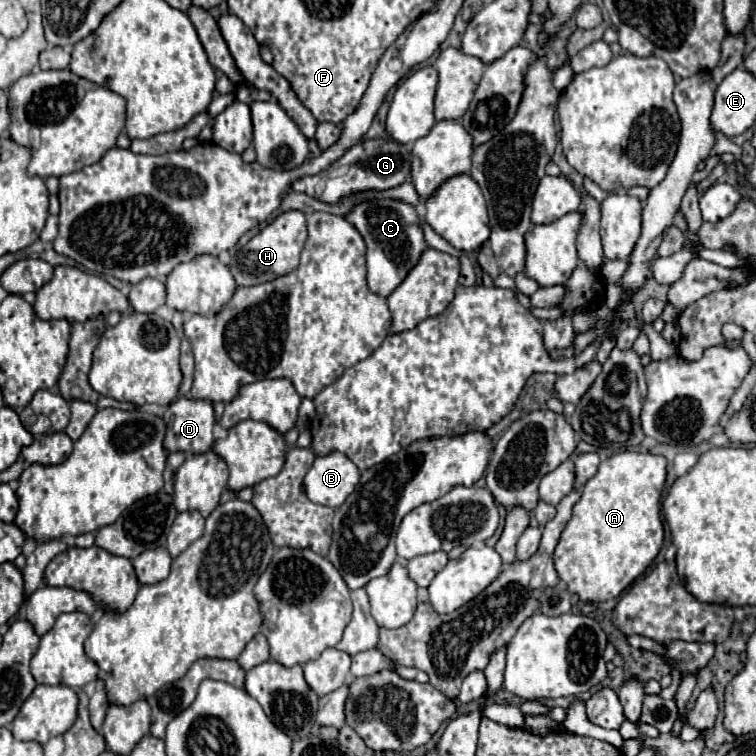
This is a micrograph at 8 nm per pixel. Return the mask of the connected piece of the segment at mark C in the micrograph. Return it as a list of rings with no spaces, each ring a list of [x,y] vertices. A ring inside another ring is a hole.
[[[371,199],[359,203],[353,213],[347,215],[357,231],[367,243],[367,285],[369,291],[381,297],[389,297],[409,275],[409,271],[419,263],[421,253],[427,249],[423,239],[419,217],[415,209],[407,203],[393,199]]]

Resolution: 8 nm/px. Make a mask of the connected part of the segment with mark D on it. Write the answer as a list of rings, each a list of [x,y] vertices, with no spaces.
[[[177,399],[163,415],[167,425],[163,447],[167,453],[207,453],[213,447],[213,405],[195,399]]]

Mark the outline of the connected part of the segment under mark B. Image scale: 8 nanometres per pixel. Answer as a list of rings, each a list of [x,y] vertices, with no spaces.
[[[339,453],[317,457],[305,475],[305,493],[313,503],[341,507],[359,483],[361,471]]]

